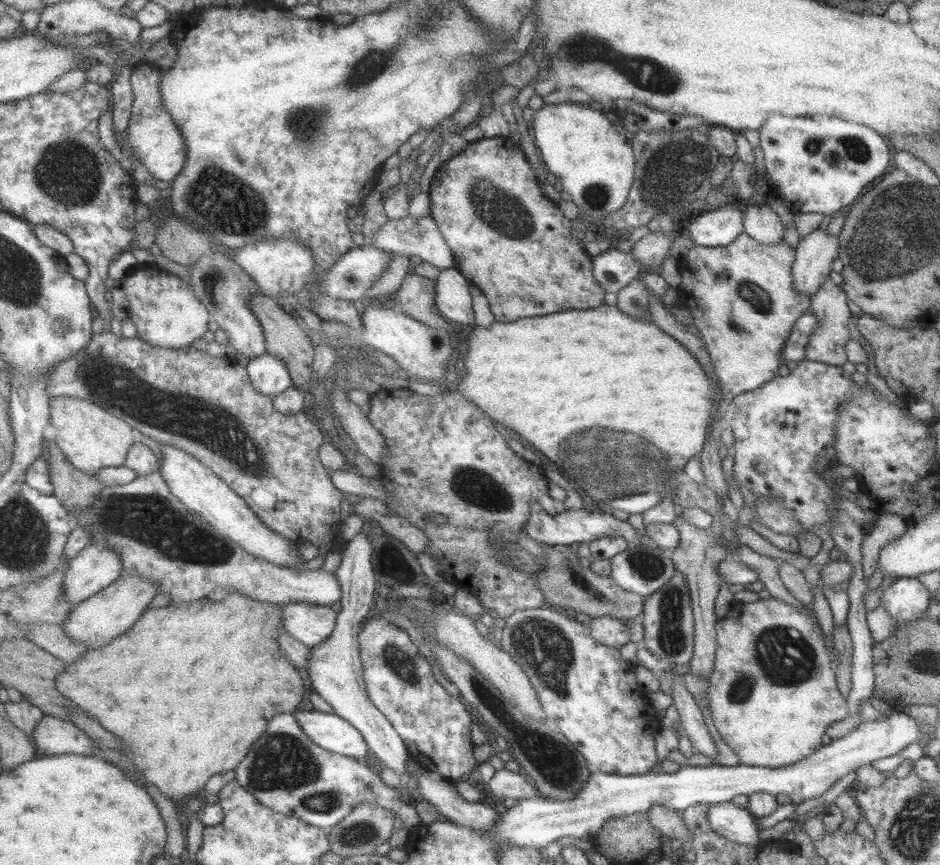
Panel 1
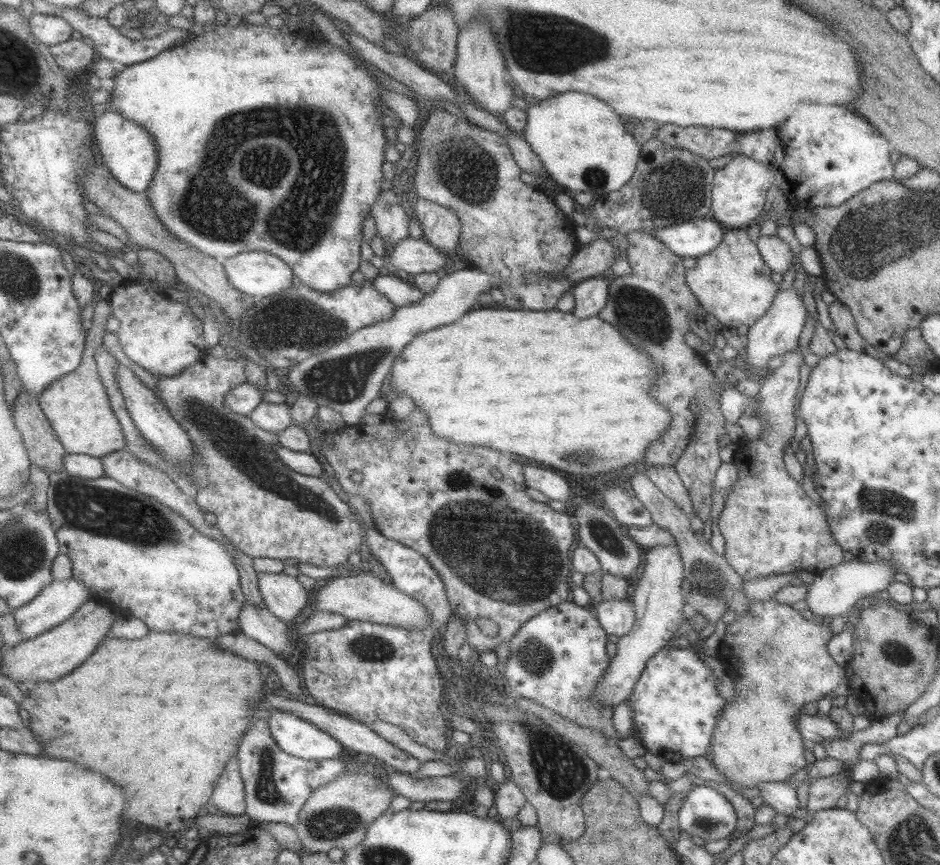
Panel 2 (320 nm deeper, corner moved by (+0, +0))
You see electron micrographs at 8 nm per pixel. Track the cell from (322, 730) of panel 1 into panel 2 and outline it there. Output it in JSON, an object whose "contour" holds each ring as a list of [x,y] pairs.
{"contour":[[[275,710],[268,720],[268,725],[280,747],[292,756],[323,761],[338,759],[341,752],[346,752],[343,749],[344,744],[335,736],[323,732],[316,724],[311,724],[300,716]]]}

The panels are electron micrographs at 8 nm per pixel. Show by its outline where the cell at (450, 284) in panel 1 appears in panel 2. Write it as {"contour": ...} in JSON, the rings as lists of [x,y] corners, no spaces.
{"contour":[[[384,269],[379,276],[373,280],[374,286],[379,292],[389,297],[397,307],[415,304],[425,294],[405,280],[401,280],[395,271]]]}

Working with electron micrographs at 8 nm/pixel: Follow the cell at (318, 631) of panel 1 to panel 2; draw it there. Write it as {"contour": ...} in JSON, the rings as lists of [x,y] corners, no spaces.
{"contour":[[[279,571],[260,572],[259,588],[266,606],[283,622],[297,620],[297,616],[313,604],[312,589],[305,588],[297,577]]]}

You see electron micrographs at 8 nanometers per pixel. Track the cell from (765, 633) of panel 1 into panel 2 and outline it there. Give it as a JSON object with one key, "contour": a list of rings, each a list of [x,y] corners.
{"contour":[[[769,598],[764,601],[752,601],[749,610],[737,616],[726,627],[716,657],[724,665],[726,674],[732,680],[734,700],[723,702],[723,709],[717,715],[710,738],[710,750],[713,765],[723,771],[727,780],[733,781],[730,789],[751,788],[759,783],[787,782],[799,769],[805,768],[802,736],[794,727],[797,714],[808,702],[817,702],[839,686],[844,677],[843,666],[833,661],[827,653],[827,642],[833,638],[828,626],[804,620],[799,611],[791,609],[789,604],[781,604]]]}

